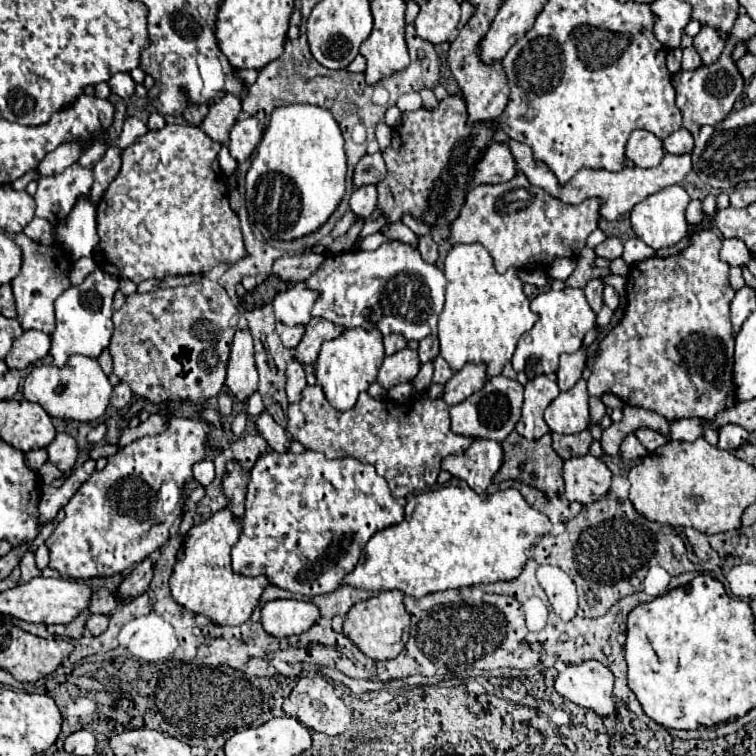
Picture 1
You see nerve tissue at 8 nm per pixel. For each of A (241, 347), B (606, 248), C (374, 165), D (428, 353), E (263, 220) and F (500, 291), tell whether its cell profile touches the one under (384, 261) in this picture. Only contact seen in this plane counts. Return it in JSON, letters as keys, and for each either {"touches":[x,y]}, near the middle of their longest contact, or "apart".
{"A":"apart","B":"apart","C":"apart","D":{"touches":[427,335]},"E":"apart","F":{"touches":[443,300]}}

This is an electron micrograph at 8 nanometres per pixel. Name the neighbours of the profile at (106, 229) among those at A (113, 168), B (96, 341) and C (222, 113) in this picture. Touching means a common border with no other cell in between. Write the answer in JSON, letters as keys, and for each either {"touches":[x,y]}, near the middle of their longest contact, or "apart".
{"A":{"touches":[113,179]},"B":{"touches":[108,273]},"C":{"touches":[210,136]}}

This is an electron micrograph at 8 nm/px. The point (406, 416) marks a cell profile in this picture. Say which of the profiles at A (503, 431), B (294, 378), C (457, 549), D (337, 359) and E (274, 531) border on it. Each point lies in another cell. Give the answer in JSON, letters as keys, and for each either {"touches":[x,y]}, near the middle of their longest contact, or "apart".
{"A":{"touches":[450,426]},"B":{"touches":[301,396]},"C":{"touches":[420,491]},"D":{"touches":[335,407]},"E":{"touches":[363,462]}}

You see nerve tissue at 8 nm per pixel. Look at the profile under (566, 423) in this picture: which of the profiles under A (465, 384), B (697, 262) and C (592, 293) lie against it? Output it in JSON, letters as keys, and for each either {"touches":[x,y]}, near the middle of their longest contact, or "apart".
{"A":"apart","B":{"touches":[587,389]},"C":"apart"}

